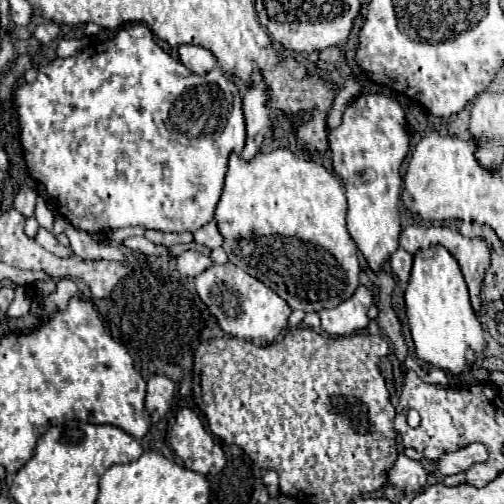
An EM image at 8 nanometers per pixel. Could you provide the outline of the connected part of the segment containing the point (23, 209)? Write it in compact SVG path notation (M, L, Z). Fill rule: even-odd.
M21 187L19 193L15 195L15 201L13 201L13 207L25 217L33 217L33 209L35 209L35 197L37 193L31 189L31 187Z

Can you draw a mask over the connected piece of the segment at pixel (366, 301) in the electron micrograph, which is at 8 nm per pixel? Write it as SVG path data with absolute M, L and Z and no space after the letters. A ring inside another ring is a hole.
M359 287L349 301L343 301L335 309L323 309L321 315L321 329L331 337L347 337L357 329L367 327L369 317L367 309L373 305L373 295L367 287Z

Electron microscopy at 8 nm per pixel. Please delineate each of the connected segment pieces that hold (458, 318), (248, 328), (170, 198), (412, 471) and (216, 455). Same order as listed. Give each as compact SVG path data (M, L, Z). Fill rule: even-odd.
M437 245L429 251L415 253L405 305L419 361L447 371L447 375L461 375L485 355L485 331L471 307L461 269L445 247Z
M213 263L207 271L195 277L195 291L221 329L227 335L243 341L259 341L265 345L273 343L275 337L287 327L287 319L291 315L291 307L275 291L233 263Z
M127 23L125 27L119 29L119 33L99 45L91 45L83 49L79 55L67 57L67 59L53 59L51 63L39 67L37 79L33 83L21 83L15 91L15 105L17 105L17 115L19 115L19 125L21 125L21 147L25 155L27 169L31 177L39 183L45 185L45 191L49 199L55 203L59 213L67 217L73 227L83 229L87 233L99 233L99 231L109 231L117 227L129 227L129 225L139 225L143 229L155 229L163 233L179 233L179 231L197 231L205 223L213 219L217 201L221 197L223 189L223 179L227 173L227 163L229 155L233 151L241 151L245 145L245 123L243 123L243 113L241 105L237 105L237 125L231 123L229 127L229 115L233 109L233 103L239 97L239 89L219 69L213 69L205 75L193 75L181 61L171 59L153 39L153 33L147 25L143 23Z
M399 455L399 459L395 461L395 465L389 473L389 483L403 491L419 493L427 485L427 471L419 461Z
M185 407L177 413L175 427L171 431L171 447L183 459L185 467L213 475L225 465L223 449L213 441L213 435L205 429L199 415Z

